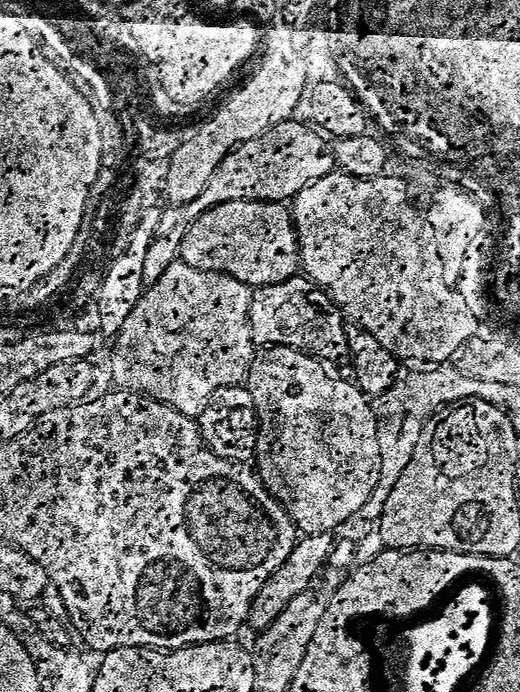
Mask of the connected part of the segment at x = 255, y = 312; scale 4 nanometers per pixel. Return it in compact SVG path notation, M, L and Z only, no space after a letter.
M297 278L255 289L252 297L252 339L260 346L293 348L321 362L349 355L346 317L332 297L307 279Z

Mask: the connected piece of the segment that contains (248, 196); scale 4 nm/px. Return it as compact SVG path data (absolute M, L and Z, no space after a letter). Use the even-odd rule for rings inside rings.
M293 118L287 123L272 127L264 135L233 149L210 178L201 196L196 201L179 205L175 209L177 222L181 226L187 226L197 216L231 200L288 202L303 188L309 188L314 182L337 171L336 153L327 144L329 141L311 123L299 124L298 120Z

